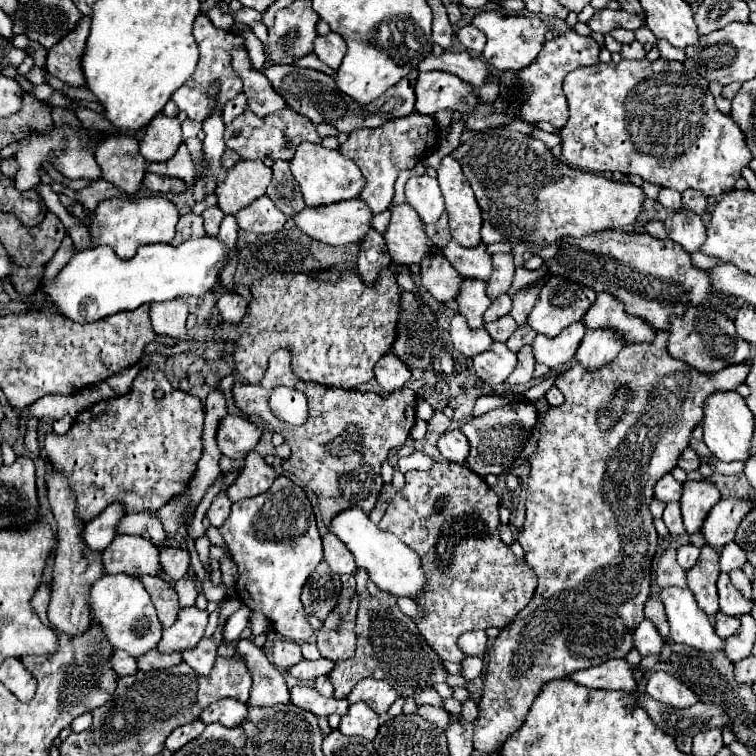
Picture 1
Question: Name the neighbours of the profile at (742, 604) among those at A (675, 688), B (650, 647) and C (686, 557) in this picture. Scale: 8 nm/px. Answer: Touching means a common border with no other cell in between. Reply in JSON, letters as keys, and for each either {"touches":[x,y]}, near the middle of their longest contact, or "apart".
{"A":"apart","B":"apart","C":"apart"}

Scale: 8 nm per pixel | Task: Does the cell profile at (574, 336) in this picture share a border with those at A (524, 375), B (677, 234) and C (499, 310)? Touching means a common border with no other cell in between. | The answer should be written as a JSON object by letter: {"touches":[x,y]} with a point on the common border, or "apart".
{"A":{"touches":[533,353]},"B":"apart","C":"apart"}

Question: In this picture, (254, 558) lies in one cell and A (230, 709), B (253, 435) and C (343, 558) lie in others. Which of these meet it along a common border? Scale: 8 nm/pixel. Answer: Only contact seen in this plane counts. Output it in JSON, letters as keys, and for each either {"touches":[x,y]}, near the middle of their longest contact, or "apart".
{"A":"apart","B":"apart","C":{"touches":[322,548]}}

